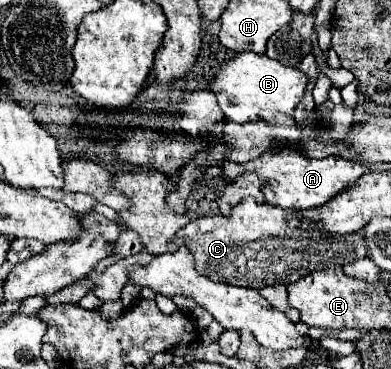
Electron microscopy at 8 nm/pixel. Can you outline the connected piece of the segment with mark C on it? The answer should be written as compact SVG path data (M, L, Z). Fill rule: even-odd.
M245 197L233 209L231 217L199 217L185 225L181 235L187 237L187 249L193 253L199 273L213 281L255 289L277 283L289 285L311 271L327 271L369 257L367 241L359 233L331 235L319 229L305 231L301 227L289 227L289 215L291 211L287 209L277 209L267 203L259 205L253 197Z

